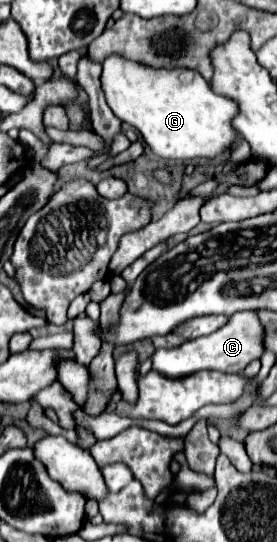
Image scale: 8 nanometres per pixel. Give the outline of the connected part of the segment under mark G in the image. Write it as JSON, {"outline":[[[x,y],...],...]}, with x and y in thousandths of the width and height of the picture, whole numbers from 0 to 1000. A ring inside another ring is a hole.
{"outline":[[[390,103],[368,114],[361,151],[397,203],[440,225],[484,232],[578,292],[780,292],[859,258],[830,229],[859,196],[830,181],[765,170],[758,155],[715,133],[664,125],[520,125],[520,118],[491,118],[484,111]]]}

